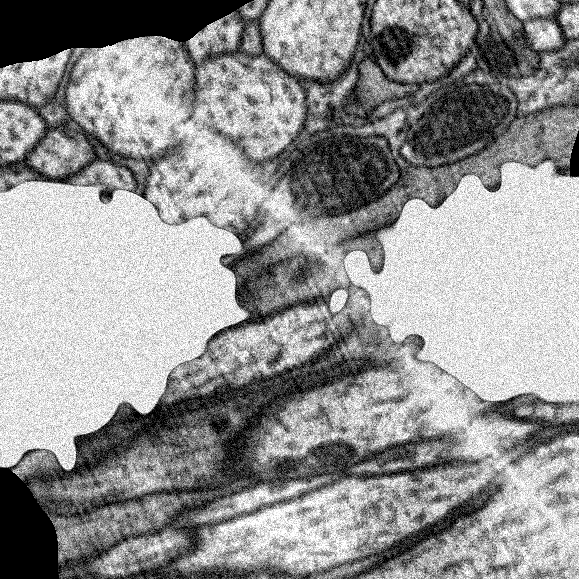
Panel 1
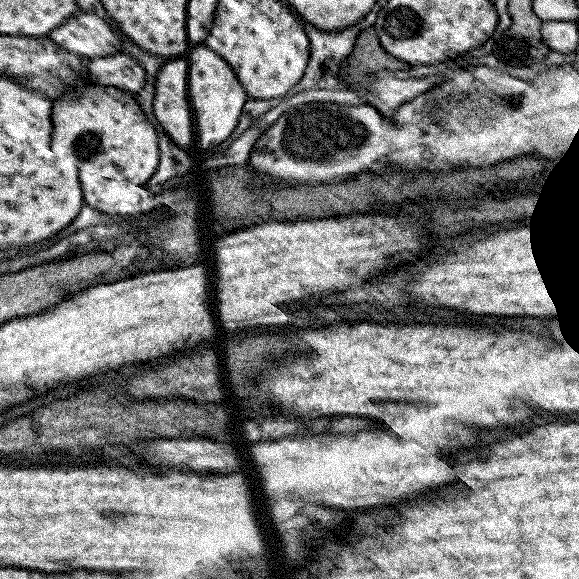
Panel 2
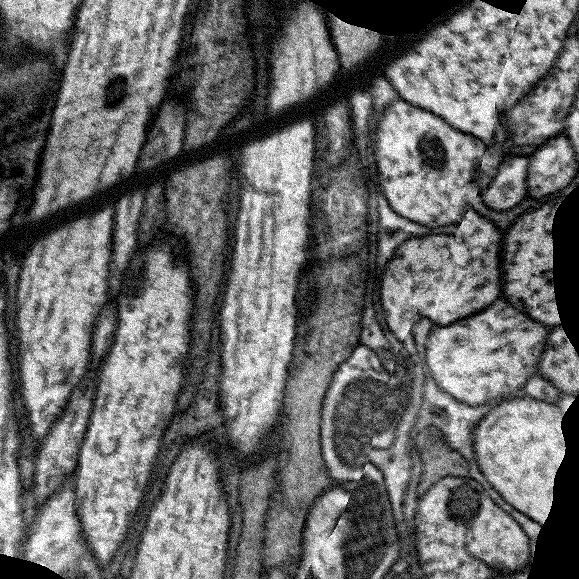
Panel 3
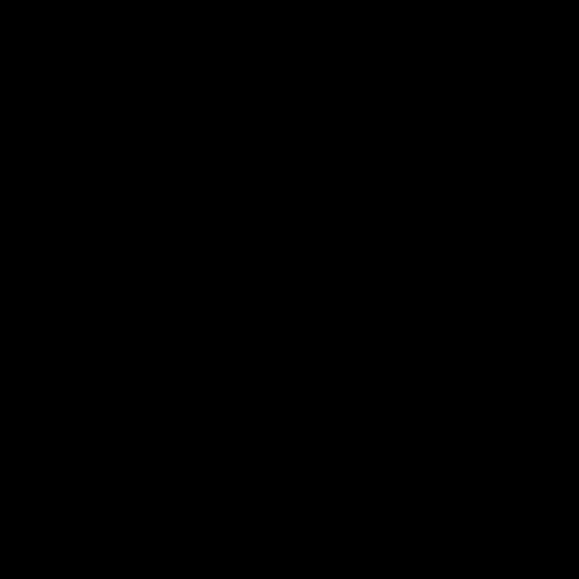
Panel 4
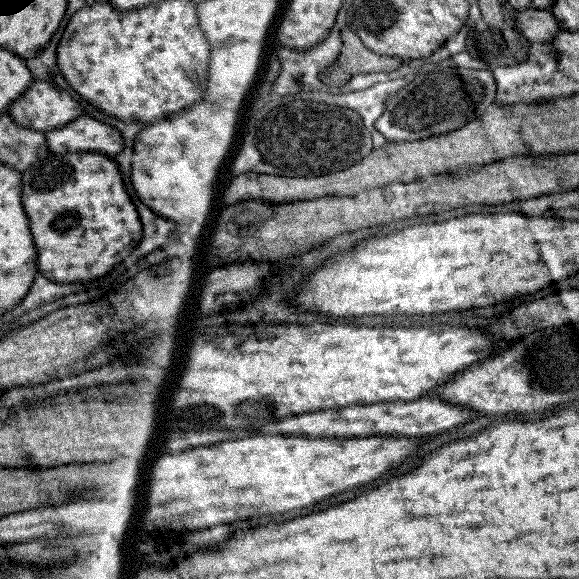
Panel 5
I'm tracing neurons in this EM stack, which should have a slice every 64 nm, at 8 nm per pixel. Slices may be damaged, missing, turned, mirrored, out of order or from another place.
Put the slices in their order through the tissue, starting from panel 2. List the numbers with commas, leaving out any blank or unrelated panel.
2, 3, 1, 5

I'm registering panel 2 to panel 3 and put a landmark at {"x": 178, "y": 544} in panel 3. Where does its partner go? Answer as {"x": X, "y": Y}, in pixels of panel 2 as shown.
{"x": 499, "y": 277}

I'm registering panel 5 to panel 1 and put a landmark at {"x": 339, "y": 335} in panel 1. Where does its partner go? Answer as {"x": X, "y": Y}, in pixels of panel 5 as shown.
{"x": 283, "y": 290}

